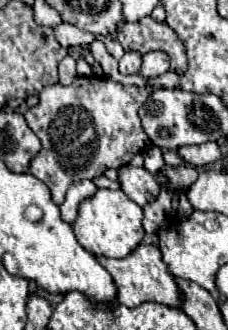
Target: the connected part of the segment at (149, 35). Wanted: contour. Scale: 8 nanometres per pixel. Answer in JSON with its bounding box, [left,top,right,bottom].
[117,16,187,74]

